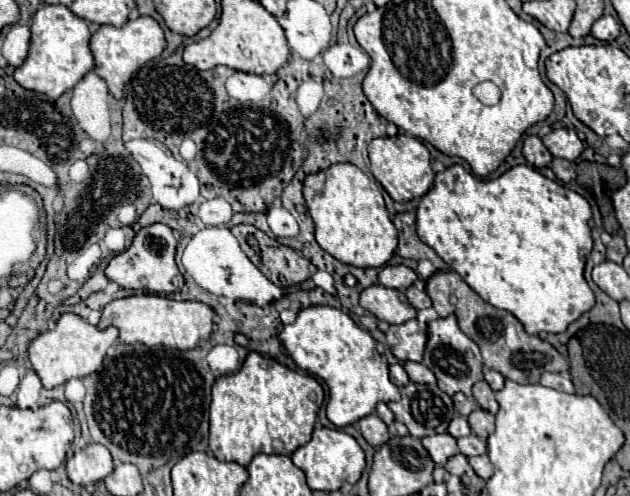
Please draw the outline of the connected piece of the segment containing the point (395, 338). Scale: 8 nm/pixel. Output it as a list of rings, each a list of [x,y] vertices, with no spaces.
[[[417,319],[391,325],[387,331],[387,343],[399,361],[421,361],[427,343],[427,327]]]

